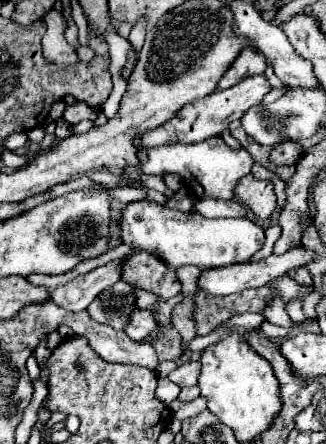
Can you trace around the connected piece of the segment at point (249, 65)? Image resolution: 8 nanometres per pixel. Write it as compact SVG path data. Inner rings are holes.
M244 49L238 59L232 63L232 67L224 73L224 77L218 83L218 91L228 89L232 85L236 85L238 81L242 81L248 75L258 75L264 73L266 69L266 59L262 53L258 53L256 49Z

